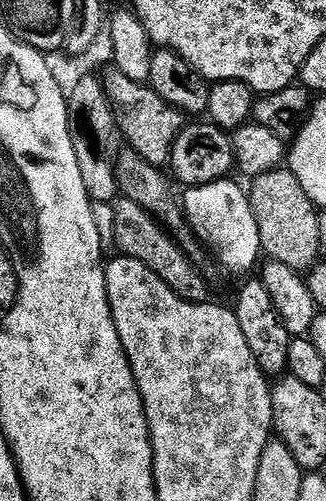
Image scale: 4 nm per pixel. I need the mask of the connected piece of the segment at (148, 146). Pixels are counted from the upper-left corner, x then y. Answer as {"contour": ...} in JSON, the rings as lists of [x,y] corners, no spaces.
{"contour":[[[116,66],[106,67],[101,81],[128,147],[153,167],[166,165],[173,150],[174,140],[184,128],[184,113],[177,108],[171,108],[148,85],[131,80]]]}

